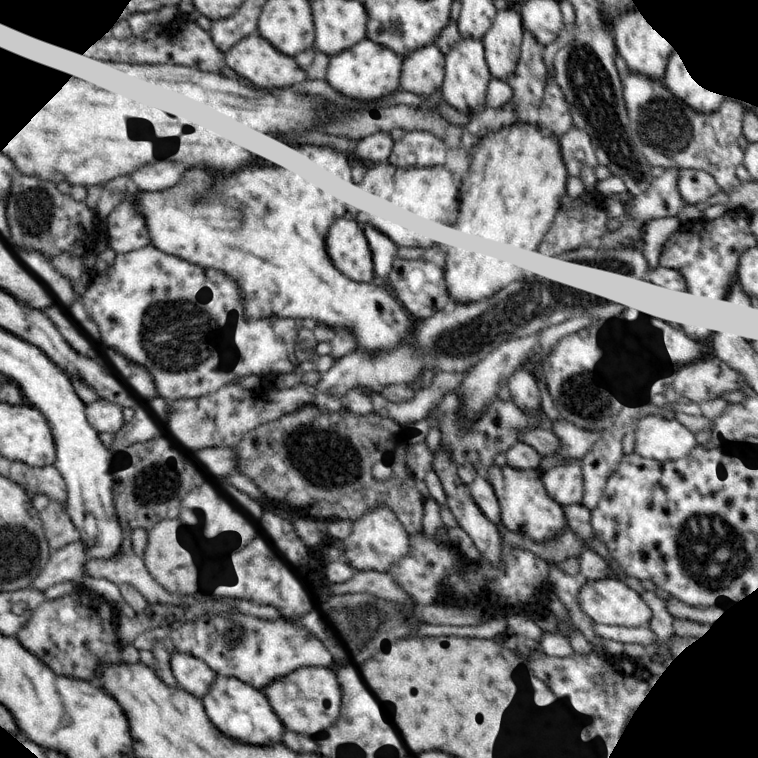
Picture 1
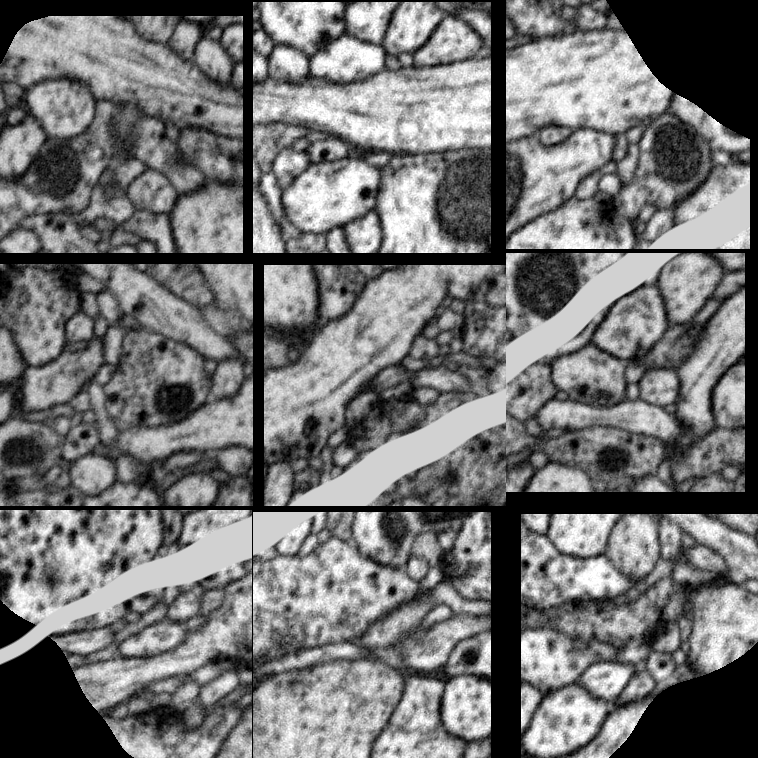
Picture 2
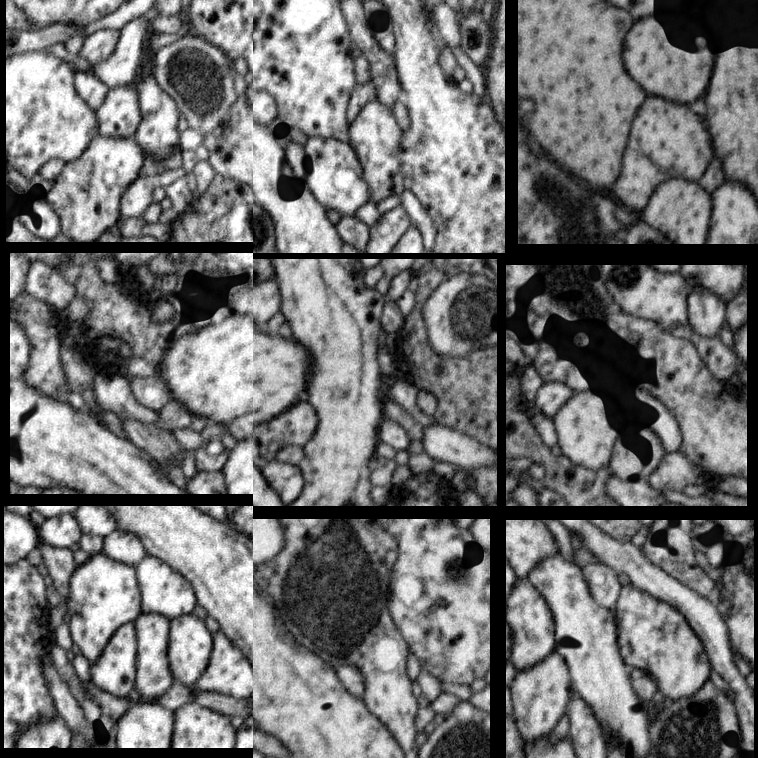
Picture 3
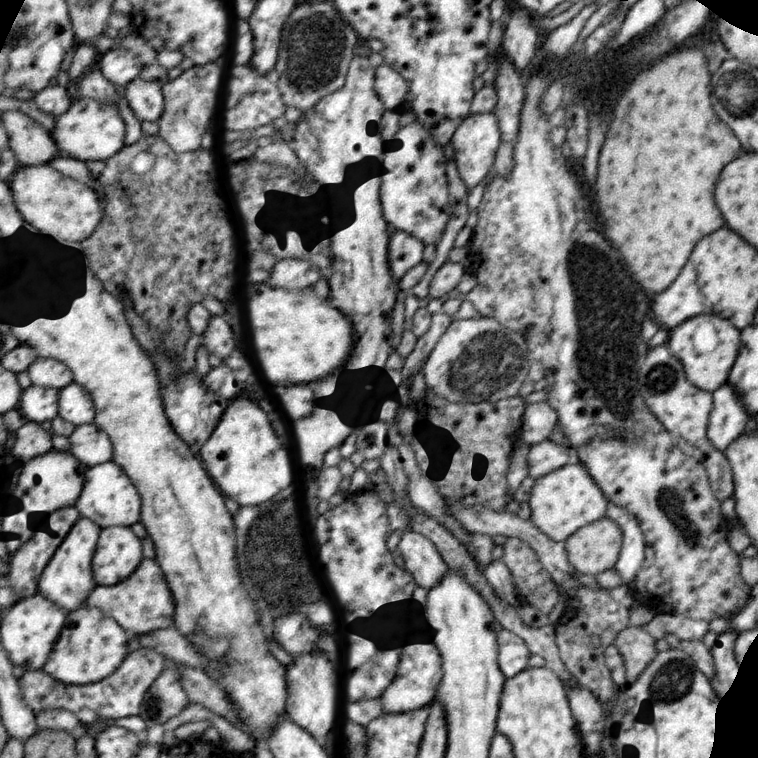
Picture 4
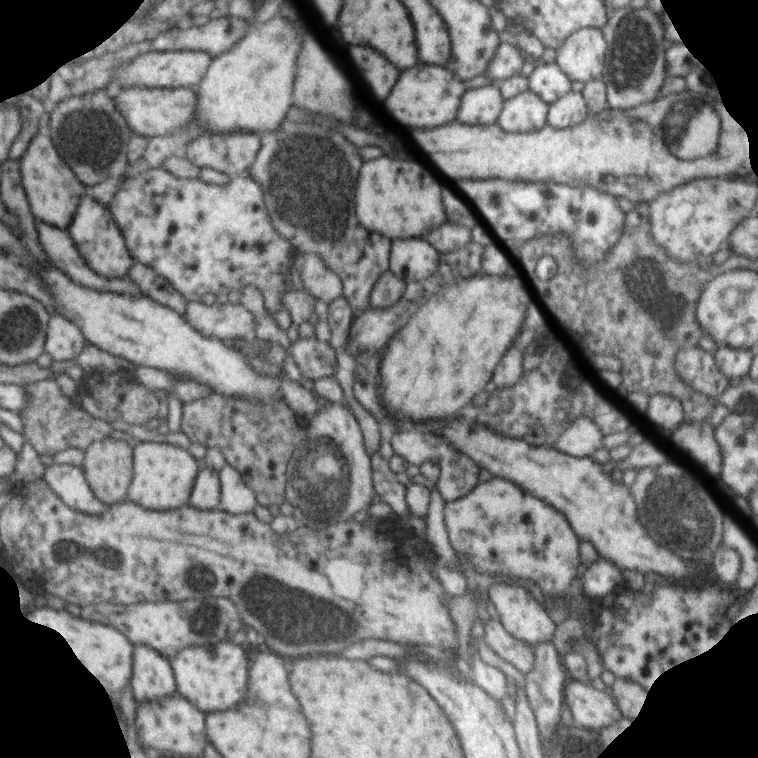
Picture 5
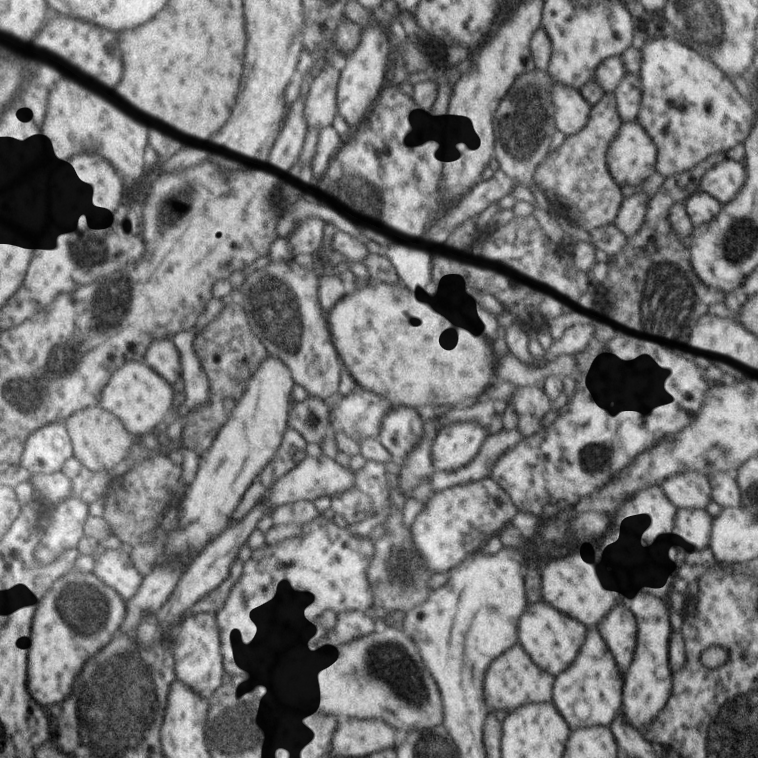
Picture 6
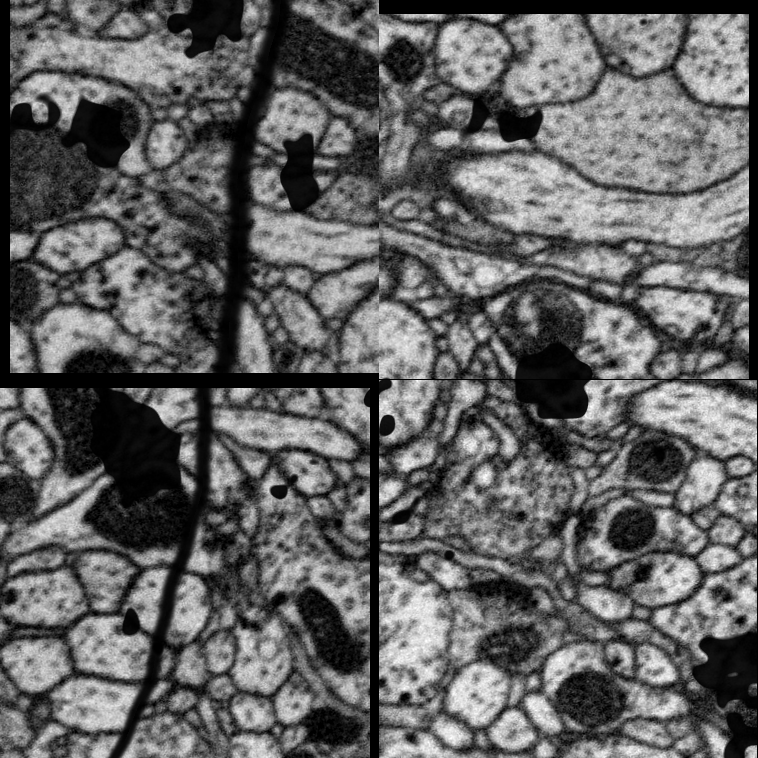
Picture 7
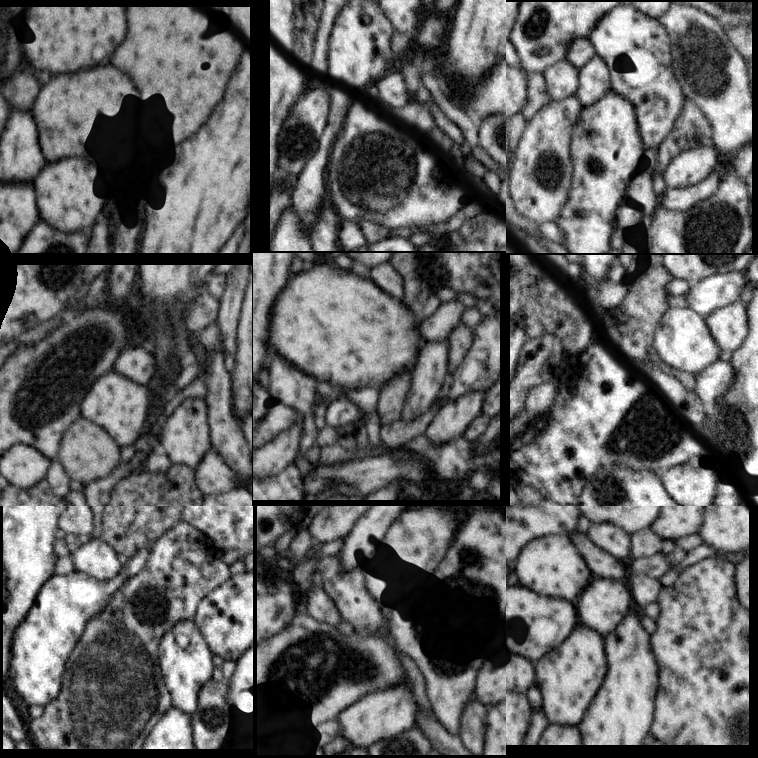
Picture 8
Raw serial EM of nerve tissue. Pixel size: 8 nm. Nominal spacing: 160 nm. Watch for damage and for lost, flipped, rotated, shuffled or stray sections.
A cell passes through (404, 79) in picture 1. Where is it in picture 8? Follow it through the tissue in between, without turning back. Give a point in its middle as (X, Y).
(614, 540)

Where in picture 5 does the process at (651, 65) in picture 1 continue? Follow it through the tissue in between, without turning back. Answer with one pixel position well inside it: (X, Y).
(691, 219)

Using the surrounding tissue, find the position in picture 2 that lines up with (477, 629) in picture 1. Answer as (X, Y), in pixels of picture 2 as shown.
(289, 649)

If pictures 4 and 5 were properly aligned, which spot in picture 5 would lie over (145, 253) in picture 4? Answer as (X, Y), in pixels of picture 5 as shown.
(615, 249)

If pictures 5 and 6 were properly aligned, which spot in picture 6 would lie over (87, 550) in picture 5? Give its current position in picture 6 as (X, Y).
(41, 377)

